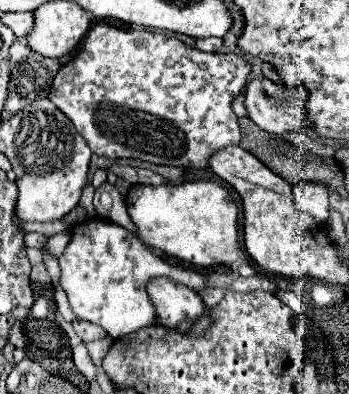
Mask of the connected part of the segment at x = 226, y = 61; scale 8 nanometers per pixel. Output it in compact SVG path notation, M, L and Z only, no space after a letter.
M95 23L85 37L83 49L59 69L49 99L73 121L95 155L205 169L215 151L239 145L241 129L231 103L247 85L249 75L251 63L237 53L203 53L159 31L119 29L109 23Z

